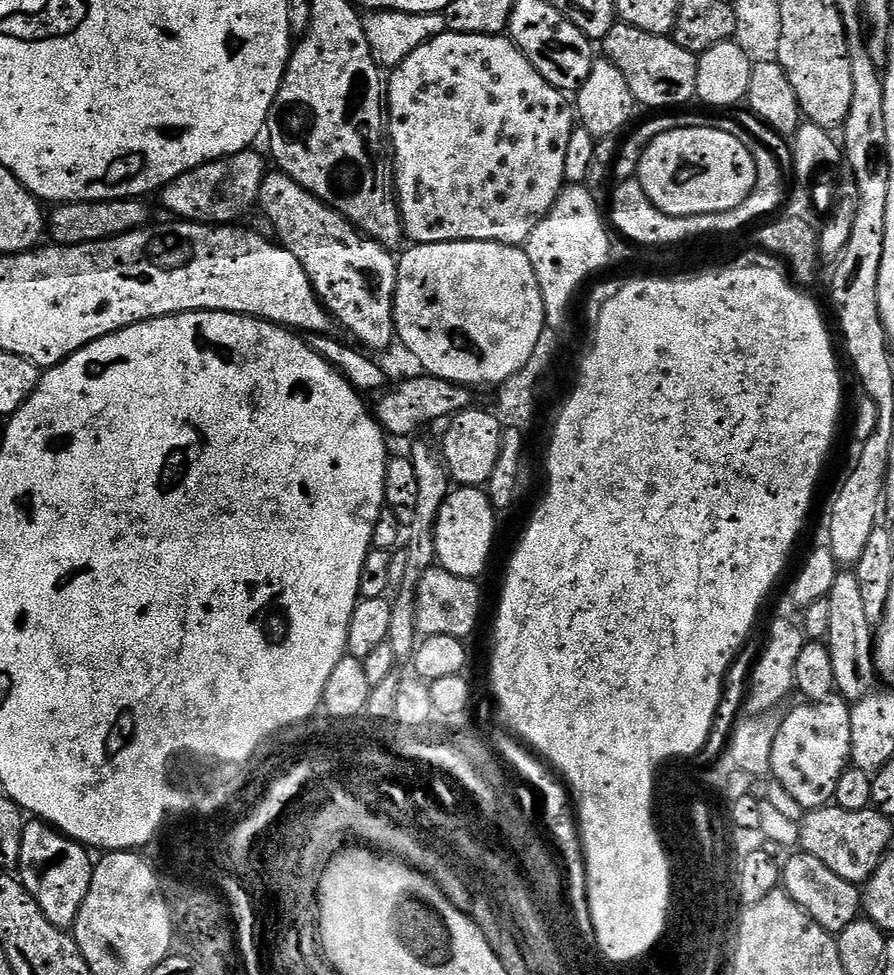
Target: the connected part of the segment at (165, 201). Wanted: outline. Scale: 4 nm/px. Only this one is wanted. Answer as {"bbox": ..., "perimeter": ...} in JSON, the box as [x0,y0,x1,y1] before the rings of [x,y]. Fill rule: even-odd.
{"bbox":[159,150,266,226],"perimeter":[[[256,150],[239,152],[233,156],[225,156],[223,160],[211,160],[208,164],[198,166],[186,174],[182,174],[174,182],[170,182],[159,193],[160,204],[169,212],[169,217],[182,220],[191,220],[193,224],[210,224],[213,226],[232,226],[240,220],[253,207],[257,207],[260,191],[264,185],[266,167],[264,160]]]}

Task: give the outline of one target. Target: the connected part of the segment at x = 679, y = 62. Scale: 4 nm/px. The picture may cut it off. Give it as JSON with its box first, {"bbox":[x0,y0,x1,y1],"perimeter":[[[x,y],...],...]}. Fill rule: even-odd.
{"bbox":[602,22,698,110],"perimeter":[[[617,22],[610,30],[610,34],[604,36],[602,47],[604,47],[603,55],[611,60],[614,66],[618,66],[618,70],[622,70],[622,78],[626,78],[626,83],[630,86],[637,105],[644,107],[645,104],[648,108],[676,110],[674,108],[678,107],[679,104],[693,103],[696,100],[696,83],[698,82],[697,53],[678,46],[678,42],[672,36],[650,34],[646,30],[638,30],[629,24]]]}

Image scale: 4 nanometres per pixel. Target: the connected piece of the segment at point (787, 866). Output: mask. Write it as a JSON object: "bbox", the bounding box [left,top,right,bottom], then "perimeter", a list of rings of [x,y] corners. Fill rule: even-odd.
{"bbox":[782,850,862,934],"perimeter":[[[803,850],[791,853],[788,861],[782,864],[782,891],[800,907],[806,915],[822,930],[839,934],[846,930],[862,912],[862,892],[857,885],[846,882],[846,878],[838,878],[830,866],[825,866],[814,854]]]}

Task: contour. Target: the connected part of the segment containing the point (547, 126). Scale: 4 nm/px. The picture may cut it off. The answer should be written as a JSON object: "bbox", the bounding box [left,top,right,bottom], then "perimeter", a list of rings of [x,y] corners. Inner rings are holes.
{"bbox":[386,30,574,246],"perimeter":[[[445,30],[430,42],[418,46],[418,50],[414,50],[400,65],[391,69],[386,80],[386,136],[394,157],[394,187],[400,205],[400,219],[404,221],[405,237],[413,245],[477,240],[524,246],[535,228],[555,206],[566,184],[566,146],[570,146],[573,131],[574,108],[569,97],[546,82],[546,78],[542,78],[542,74],[538,74],[536,67],[524,57],[524,51],[507,35],[458,34]]]}

